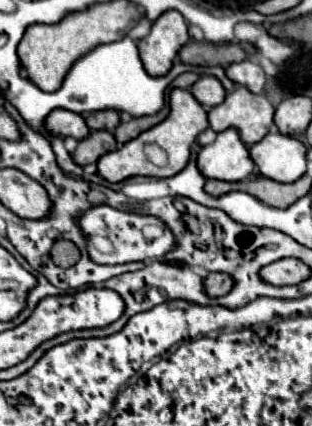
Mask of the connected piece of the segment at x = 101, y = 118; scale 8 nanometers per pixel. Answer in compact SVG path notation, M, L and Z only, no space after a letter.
M111 109L95 111L95 113L87 115L85 121L87 121L89 129L105 129L105 131L113 133L117 129L117 125L119 125L119 113L111 111Z

